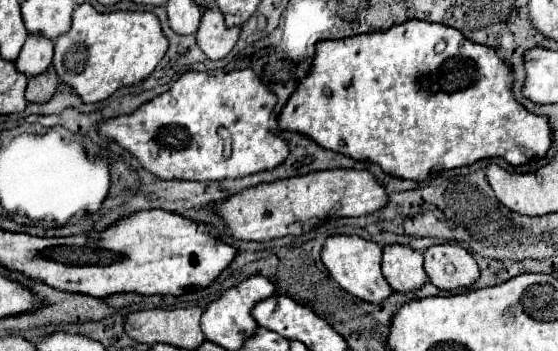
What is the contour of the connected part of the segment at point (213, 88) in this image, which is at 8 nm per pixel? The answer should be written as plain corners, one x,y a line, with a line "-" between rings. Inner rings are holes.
238,69
222,75
208,75
200,71
184,73
172,89
158,95
156,99
144,103
130,115
120,115
116,119
104,121
100,125
100,135
114,139
118,145
126,147
144,169
160,179
186,179
186,181
222,181
246,177
258,171
268,171
282,165
290,153
288,143
268,129
268,119
276,107
278,97
268,89
252,69
-
218,127
226,127
232,135
232,155
224,157
224,141
218,135

